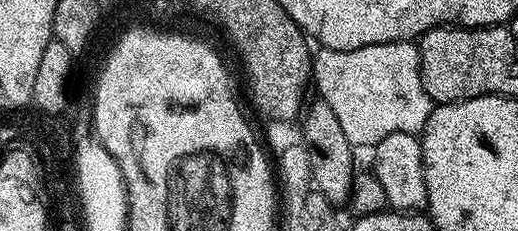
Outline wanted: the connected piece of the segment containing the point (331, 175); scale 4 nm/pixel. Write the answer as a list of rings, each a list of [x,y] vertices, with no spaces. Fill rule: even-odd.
[[[314,99],[314,102],[305,106],[301,114],[302,137],[301,144],[305,145],[308,151],[308,163],[310,164],[310,180],[313,188],[324,195],[336,207],[342,207],[349,202],[350,192],[354,186],[354,175],[356,166],[354,166],[355,146],[350,144],[348,135],[340,128],[339,121],[336,120],[336,114],[332,112],[332,107],[320,99]]]

